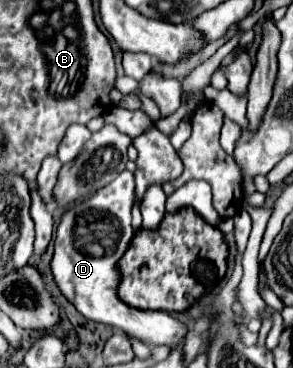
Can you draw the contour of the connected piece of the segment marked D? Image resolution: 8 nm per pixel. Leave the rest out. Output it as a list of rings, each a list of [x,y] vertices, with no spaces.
[[[122,171],[110,185],[102,187],[100,193],[94,193],[92,197],[76,203],[74,207],[70,207],[64,215],[62,221],[58,225],[58,237],[54,243],[54,259],[52,259],[52,273],[54,273],[54,281],[58,283],[60,291],[64,293],[64,297],[90,321],[98,321],[98,323],[106,323],[112,325],[120,331],[124,331],[128,337],[134,337],[146,345],[154,345],[154,347],[170,347],[170,349],[178,349],[186,337],[186,325],[166,313],[158,313],[156,311],[144,311],[144,309],[136,309],[126,305],[124,301],[118,299],[116,289],[118,289],[118,281],[120,281],[120,273],[116,269],[118,259],[124,255],[124,251],[128,249],[130,239],[134,237],[134,229],[130,225],[132,209],[134,203],[134,175],[130,171]]]

